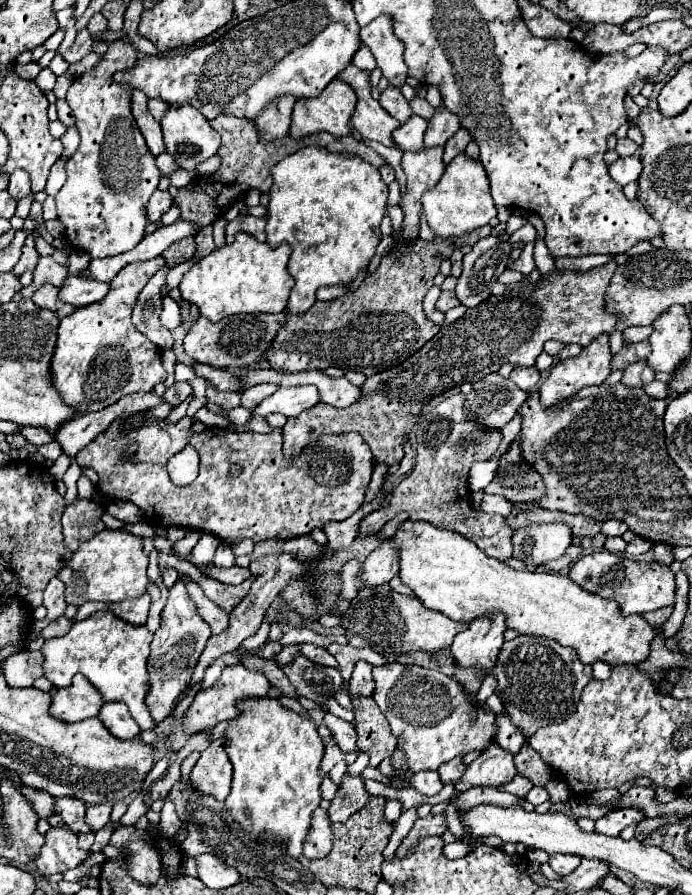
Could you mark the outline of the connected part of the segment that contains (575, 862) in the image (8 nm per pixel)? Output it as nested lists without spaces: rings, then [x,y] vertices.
[[[553,854],[551,856],[551,860],[549,860],[549,864],[551,864],[551,868],[557,872],[557,874],[563,874],[563,876],[567,876],[567,874],[571,874],[577,866],[579,866],[579,856],[575,856],[575,854]]]

